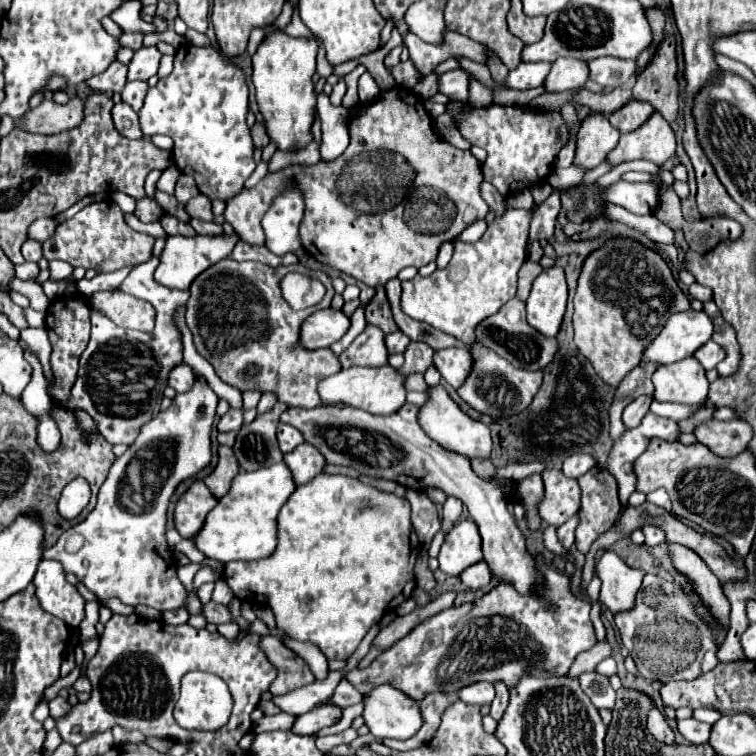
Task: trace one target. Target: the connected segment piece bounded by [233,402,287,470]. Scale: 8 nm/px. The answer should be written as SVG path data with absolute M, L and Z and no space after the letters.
M277 402L273 410L257 416L249 426L243 426L239 430L233 452L243 470L259 470L283 462L283 452L279 450L275 432L277 432L279 416L285 410L287 406Z

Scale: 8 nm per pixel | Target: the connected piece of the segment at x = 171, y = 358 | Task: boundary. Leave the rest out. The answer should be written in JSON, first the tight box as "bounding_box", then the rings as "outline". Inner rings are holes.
{"bounding_box":[69,256,187,446],"outline":[[[153,256],[151,260],[135,266],[121,284],[123,292],[137,298],[149,298],[153,306],[161,306],[157,326],[151,334],[119,328],[91,306],[91,342],[81,356],[81,368],[71,390],[69,408],[87,410],[99,424],[99,434],[111,444],[131,446],[135,442],[141,426],[159,414],[169,372],[183,362],[183,344],[173,322],[173,312],[179,304],[187,302],[187,290],[171,290],[159,284],[153,278],[157,266],[159,258]],[[117,404],[123,404],[123,408],[115,408]]]}

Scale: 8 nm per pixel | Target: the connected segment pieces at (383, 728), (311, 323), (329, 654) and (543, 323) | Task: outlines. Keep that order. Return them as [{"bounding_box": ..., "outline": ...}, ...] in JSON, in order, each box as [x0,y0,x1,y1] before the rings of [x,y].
[{"bounding_box":[363,686,423,740],"outline":[[[377,686],[371,696],[367,694],[363,698],[363,702],[365,724],[377,740],[409,740],[423,726],[419,702],[393,686]]]},{"bounding_box":[301,310,351,350],"outline":[[[319,310],[311,314],[301,326],[301,346],[309,350],[325,348],[337,342],[351,326],[351,318],[341,310]]]},{"bounding_box":[223,474,419,660],"outline":[[[319,474],[317,478],[313,478],[309,484],[305,486],[297,486],[295,494],[285,502],[283,510],[279,512],[279,546],[275,550],[275,554],[271,554],[271,558],[265,558],[265,560],[255,560],[255,562],[227,562],[225,564],[225,570],[223,570],[223,578],[225,582],[229,584],[229,588],[233,590],[235,598],[241,601],[252,601],[259,599],[260,601],[267,602],[267,606],[273,610],[273,616],[277,620],[277,630],[285,632],[289,638],[295,638],[295,640],[301,640],[301,642],[311,642],[315,644],[327,660],[347,660],[355,650],[357,646],[361,644],[361,640],[365,638],[367,630],[379,620],[383,618],[383,614],[395,610],[401,600],[407,598],[407,584],[411,584],[411,592],[415,588],[415,578],[411,580],[411,570],[415,566],[415,560],[419,556],[419,538],[413,530],[413,550],[411,550],[411,506],[405,498],[399,498],[395,494],[389,494],[389,492],[381,492],[373,486],[367,486],[355,478],[349,478],[349,476],[341,476],[341,474]]]},{"bounding_box":[527,266,567,338],"outline":[[[561,266],[543,270],[527,298],[527,322],[543,336],[553,338],[559,332],[567,306],[567,284]]]}]

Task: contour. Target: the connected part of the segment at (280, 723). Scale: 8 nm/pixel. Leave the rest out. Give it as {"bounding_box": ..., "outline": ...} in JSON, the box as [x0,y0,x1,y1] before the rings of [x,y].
{"bounding_box":[253,712,295,734],"outline":[[[279,712],[275,716],[265,716],[261,722],[257,722],[257,726],[253,728],[257,734],[259,732],[271,732],[271,730],[291,730],[295,722],[295,716],[287,714],[287,712]]]}

